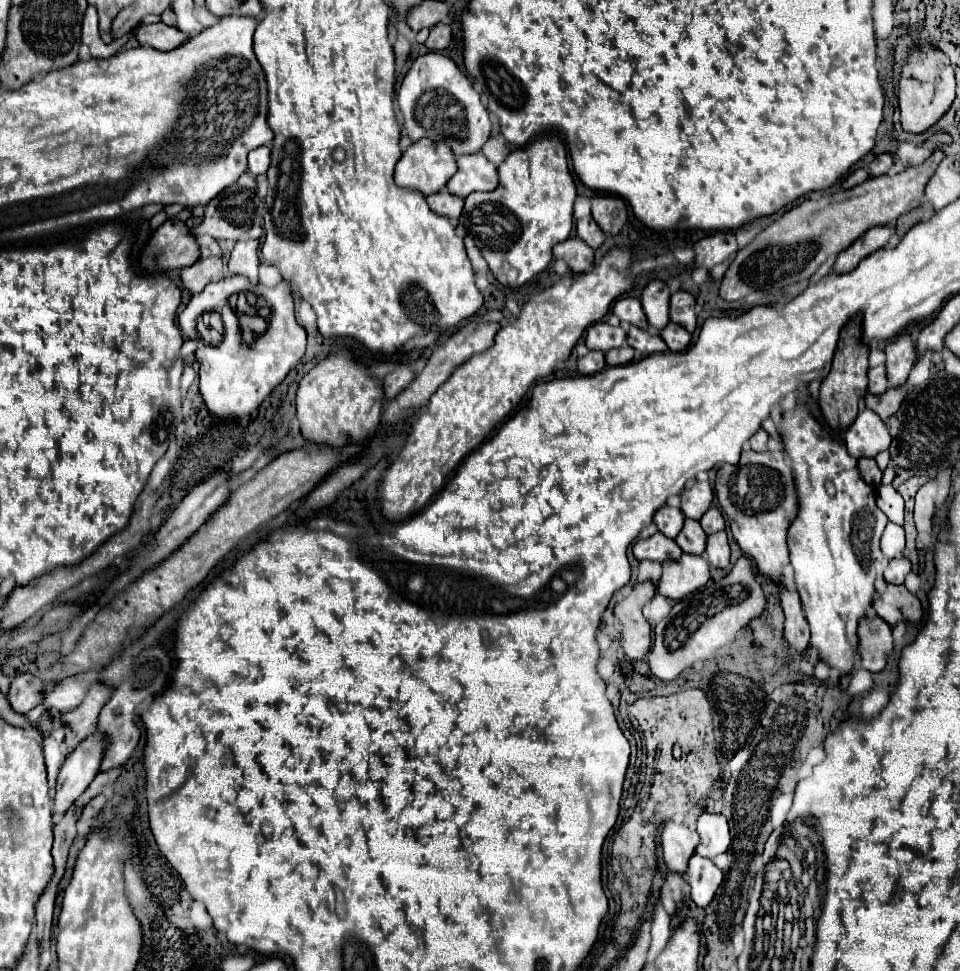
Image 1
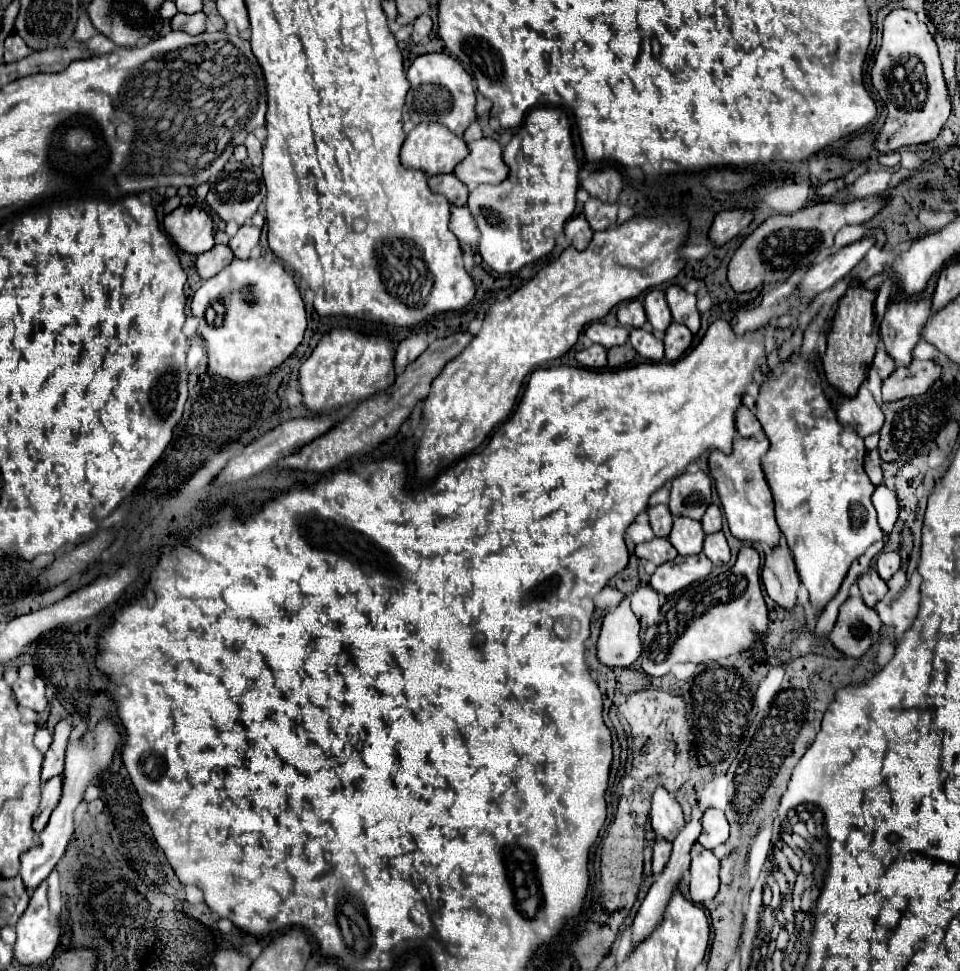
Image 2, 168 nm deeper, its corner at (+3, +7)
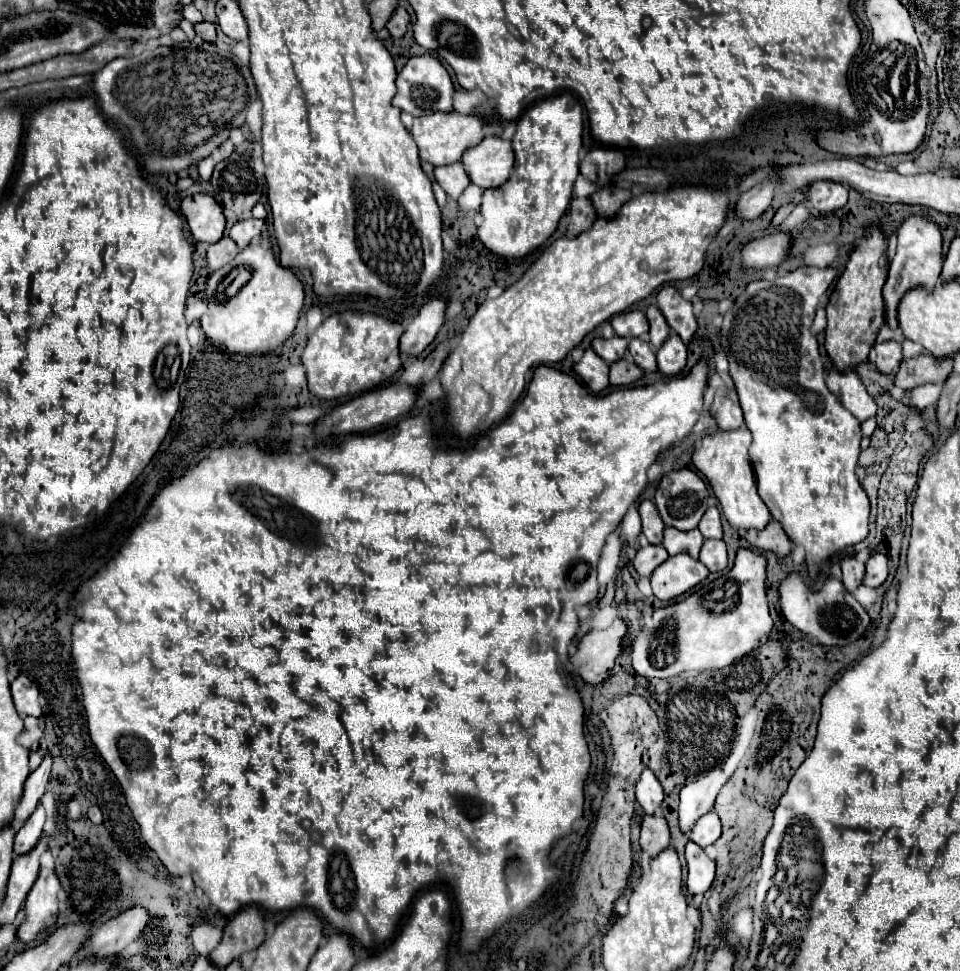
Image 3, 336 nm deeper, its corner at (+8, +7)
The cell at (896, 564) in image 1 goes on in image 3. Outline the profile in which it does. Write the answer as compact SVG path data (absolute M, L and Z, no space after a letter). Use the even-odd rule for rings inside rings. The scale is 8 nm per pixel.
M884 554L870 556L870 560L866 562L866 574L862 584L870 588L878 588L884 584L886 576L888 576L888 558Z

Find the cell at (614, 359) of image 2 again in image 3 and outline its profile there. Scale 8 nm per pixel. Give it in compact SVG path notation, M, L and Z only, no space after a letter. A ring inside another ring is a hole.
M624 358L624 362L614 362L614 366L610 366L610 384L612 386L628 386L628 384L634 384L636 380L640 380L642 376L644 376L644 372L630 358Z

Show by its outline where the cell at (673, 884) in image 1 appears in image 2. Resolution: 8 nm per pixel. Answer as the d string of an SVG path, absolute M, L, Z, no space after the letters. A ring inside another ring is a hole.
M657 840L653 846L653 876L659 876L669 862L671 856L671 844L665 840Z

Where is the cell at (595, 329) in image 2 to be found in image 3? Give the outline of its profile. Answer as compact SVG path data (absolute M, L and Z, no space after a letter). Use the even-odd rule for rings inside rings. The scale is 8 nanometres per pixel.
M614 336L614 338L610 338L610 340L596 338L596 340L592 342L592 348L594 348L594 352L596 352L604 362L614 364L614 362L618 362L618 360L624 358L624 352L626 352L626 348L628 348L628 340L626 340L626 338L618 338L618 336Z

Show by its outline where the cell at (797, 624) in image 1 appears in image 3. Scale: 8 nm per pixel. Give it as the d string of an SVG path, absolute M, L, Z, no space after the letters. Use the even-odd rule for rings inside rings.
M770 520L764 530L746 530L744 538L754 548L770 550L770 552L774 552L780 558L784 558L790 552L790 548L792 548L790 542L788 542L788 536L784 532L784 528L776 520Z

